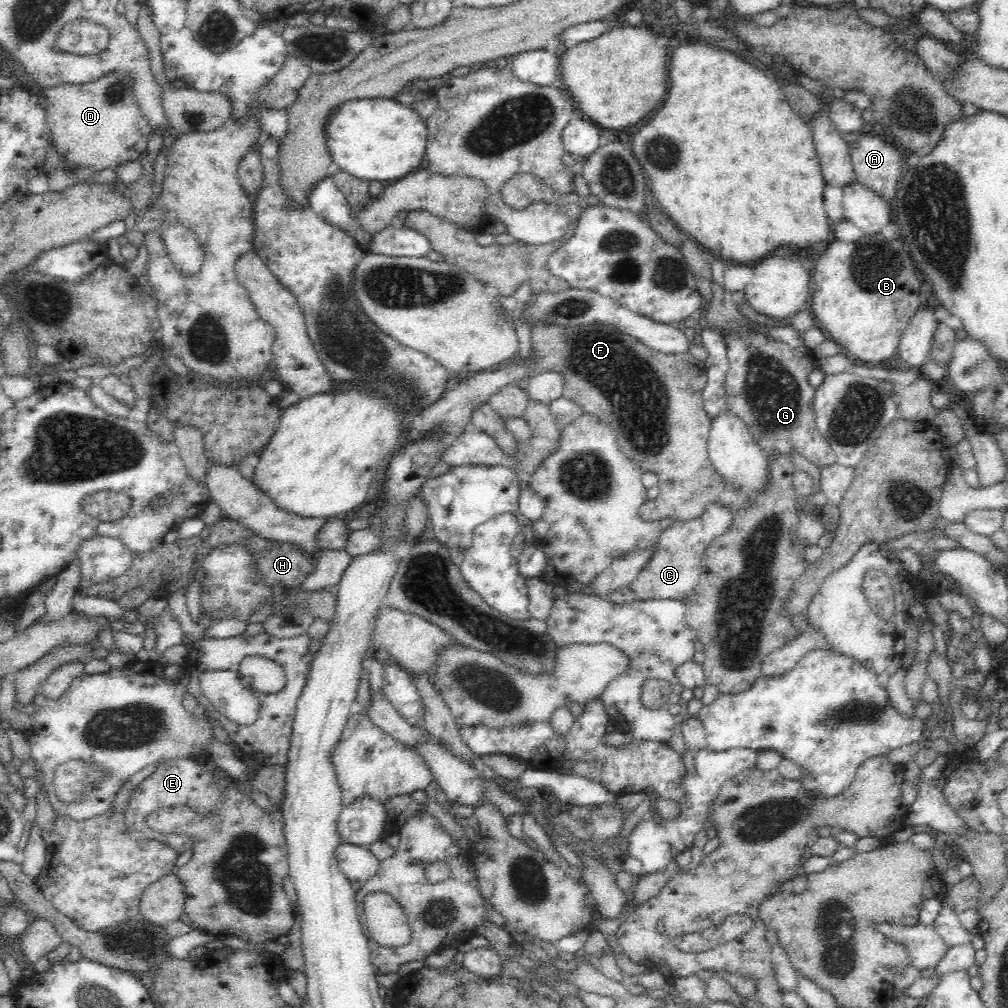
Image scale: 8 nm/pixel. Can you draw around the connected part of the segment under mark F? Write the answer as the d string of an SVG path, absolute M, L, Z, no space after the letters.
M534 323L531 326L531 331L531 348L533 349L531 356L533 356L535 364L537 364L537 370L559 372L565 380L563 396L568 400L574 401L584 413L598 416L600 421L605 423L617 437L617 444L620 446L620 451L632 463L638 465L638 467L643 470L643 473L649 472L659 477L659 483L657 484L660 489L659 495L655 499L647 499L639 508L639 515L642 520L648 523L660 521L662 518L671 518L678 521L692 520L692 518L698 518L698 516L704 512L704 508L706 508L708 504L712 504L712 502L721 502L724 506L731 508L733 512L734 510L740 510L740 508L746 508L746 504L750 502L748 495L742 491L738 491L732 483L724 481L724 477L720 476L720 473L716 471L709 458L707 443L709 440L711 419L708 417L708 413L706 413L706 408L702 400L702 388L704 387L704 382L706 382L706 371L704 372L702 366L696 366L692 359L683 354L664 354L663 352L658 352L610 325L592 324L560 327Z

